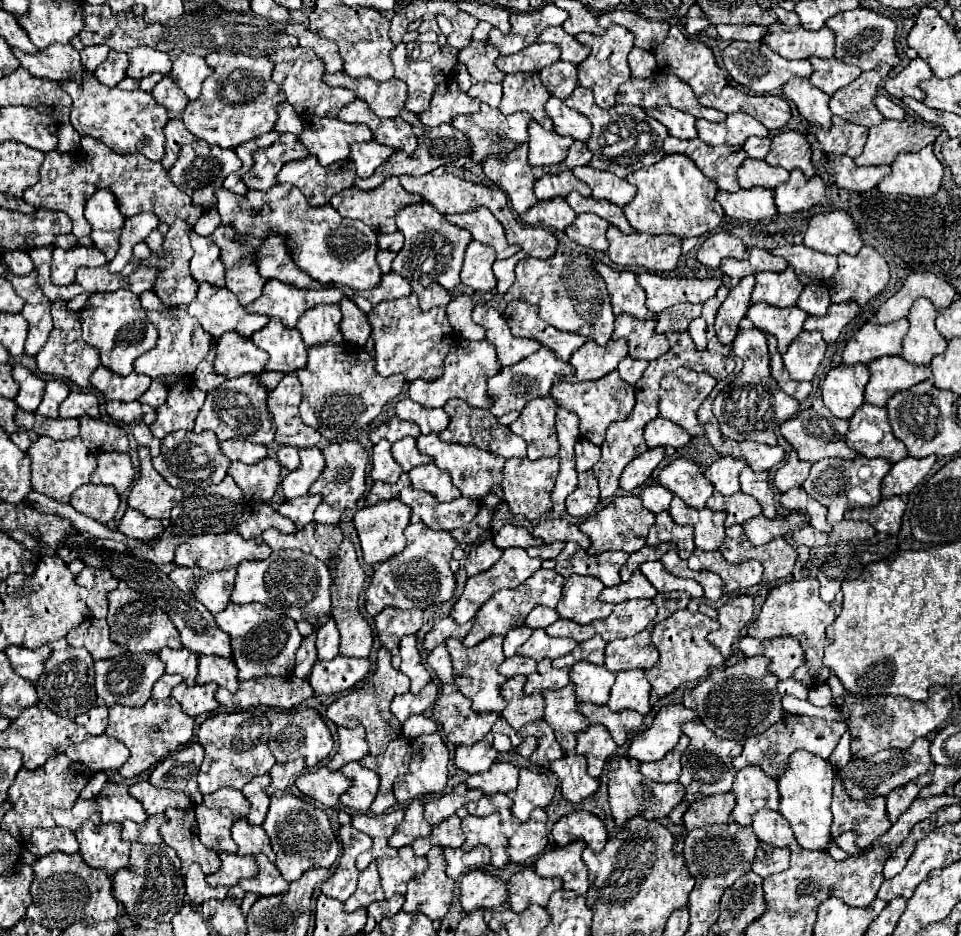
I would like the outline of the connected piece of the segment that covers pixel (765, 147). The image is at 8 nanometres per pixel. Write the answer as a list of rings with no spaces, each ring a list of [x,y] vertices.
[[[749,138],[743,146],[745,154],[755,160],[765,160],[765,156],[769,154],[769,148],[771,148],[771,138]]]

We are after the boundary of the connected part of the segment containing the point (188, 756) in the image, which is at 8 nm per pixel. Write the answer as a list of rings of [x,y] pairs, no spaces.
[[[193,742],[181,748],[181,752],[175,752],[173,756],[161,760],[161,764],[157,764],[157,768],[151,770],[149,784],[157,788],[183,792],[193,804],[201,804],[203,794],[197,788],[197,774],[201,762],[203,748],[199,742]]]

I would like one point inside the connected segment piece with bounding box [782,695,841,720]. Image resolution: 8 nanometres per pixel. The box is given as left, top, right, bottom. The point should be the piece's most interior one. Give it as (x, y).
(794, 705)

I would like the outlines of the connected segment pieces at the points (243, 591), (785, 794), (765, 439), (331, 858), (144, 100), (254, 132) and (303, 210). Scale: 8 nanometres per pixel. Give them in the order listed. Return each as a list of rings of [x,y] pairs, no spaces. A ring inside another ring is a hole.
[[[281,550],[273,552],[267,560],[245,562],[239,566],[231,600],[235,604],[261,602],[267,608],[281,612],[283,616],[293,618],[295,622],[307,620],[311,624],[321,624],[321,618],[327,618],[331,612],[329,586],[331,576],[323,562],[299,550]]]
[[[795,752],[789,760],[789,770],[779,780],[779,814],[791,824],[797,842],[807,850],[825,850],[831,840],[831,800],[833,800],[835,770],[827,760],[811,752]]]
[[[757,328],[739,330],[739,336],[733,340],[733,352],[745,362],[743,370],[733,378],[733,388],[723,390],[713,400],[713,414],[719,420],[721,432],[727,438],[737,442],[751,440],[775,446],[777,444],[777,430],[779,426],[793,418],[799,410],[799,402],[785,394],[777,382],[769,374],[769,352],[767,352],[767,338]]]
[[[289,790],[275,792],[271,796],[271,806],[261,828],[267,832],[271,840],[271,848],[277,854],[275,866],[287,882],[299,880],[301,874],[307,872],[309,868],[319,868],[319,866],[331,868],[339,856],[339,844],[333,836],[333,830],[325,812],[313,806],[311,802],[297,798]]]
[[[83,72],[83,86],[75,82],[61,82],[61,88],[71,96],[71,124],[81,136],[93,136],[107,144],[117,154],[143,154],[145,158],[159,162],[165,154],[165,134],[163,128],[169,120],[169,114],[161,104],[149,96],[149,92],[135,90],[125,92],[121,88],[105,88]]]
[[[211,52],[205,60],[213,68],[213,74],[203,82],[201,96],[189,102],[183,112],[187,130],[199,140],[219,144],[221,148],[237,148],[247,140],[271,132],[277,122],[277,106],[285,100],[281,86],[271,80],[274,64],[267,57],[255,59],[225,52]]]
[[[277,184],[267,192],[255,192],[249,190],[247,196],[237,196],[225,188],[217,190],[217,210],[221,216],[223,224],[233,224],[239,232],[253,232],[255,236],[261,236],[269,230],[277,232],[277,234],[285,234],[287,242],[289,242],[289,250],[293,252],[293,258],[297,262],[297,266],[301,266],[301,270],[305,270],[309,276],[313,276],[317,282],[321,284],[339,284],[339,286],[349,286],[353,290],[371,290],[381,282],[381,270],[379,264],[375,260],[377,256],[377,234],[365,226],[361,220],[351,220],[351,218],[343,218],[339,216],[331,204],[325,206],[309,206],[309,202],[305,200],[305,196],[285,184]]]

